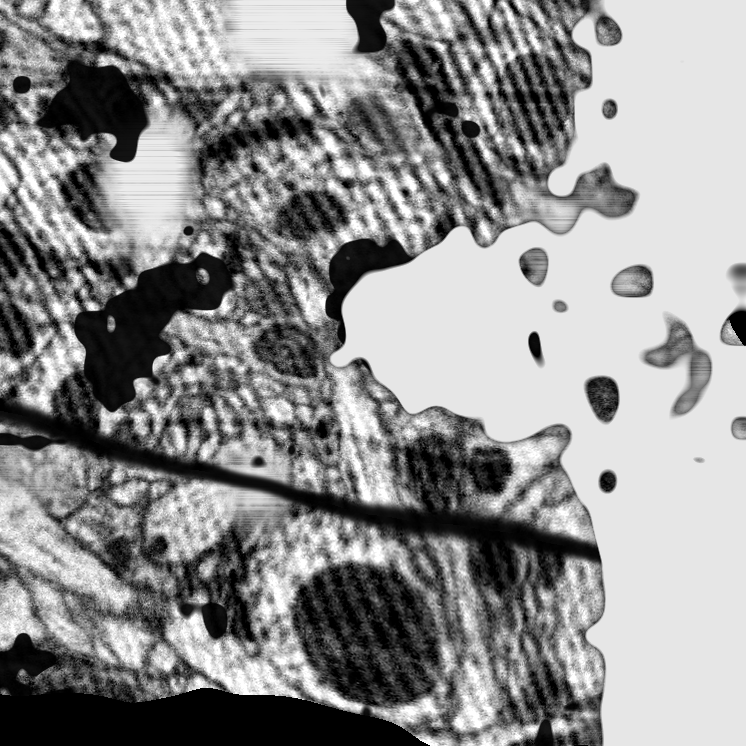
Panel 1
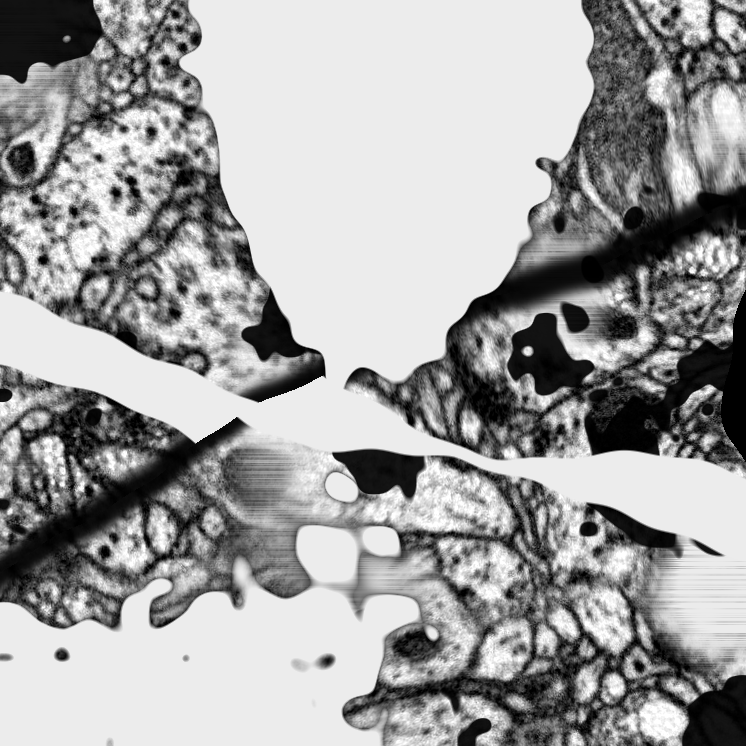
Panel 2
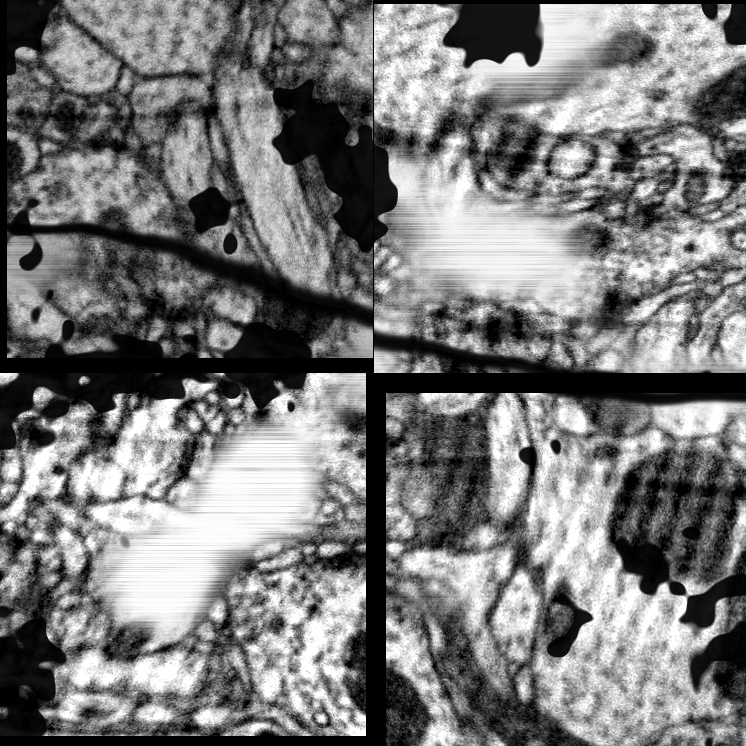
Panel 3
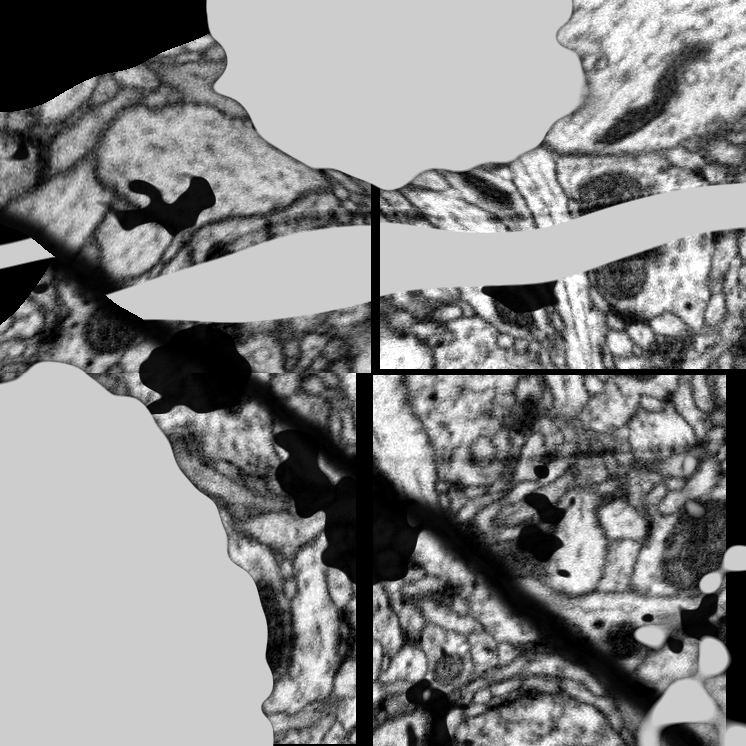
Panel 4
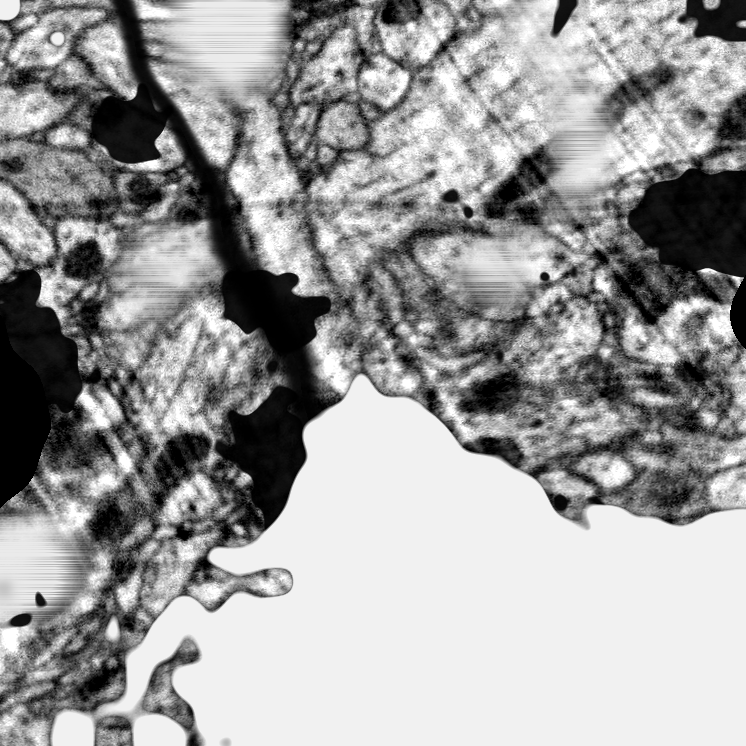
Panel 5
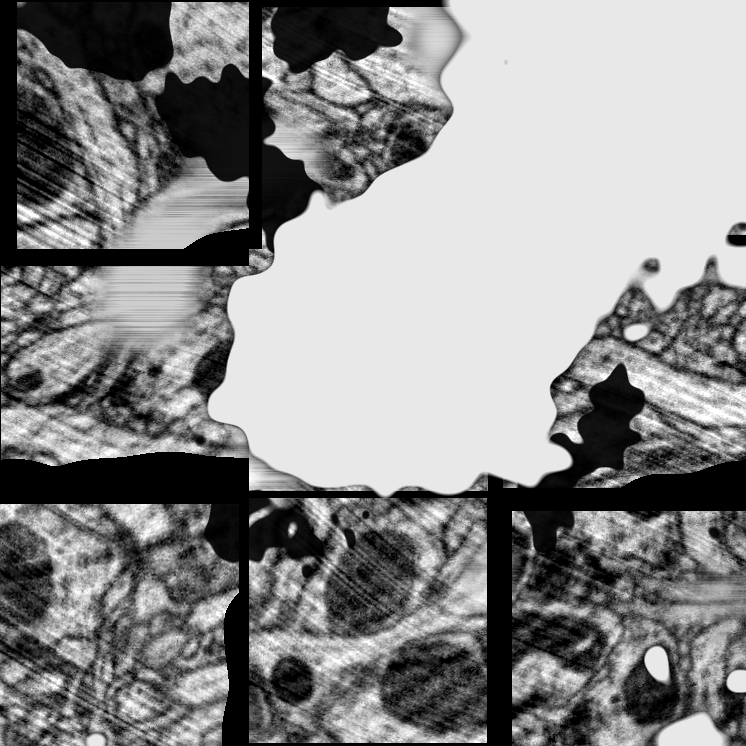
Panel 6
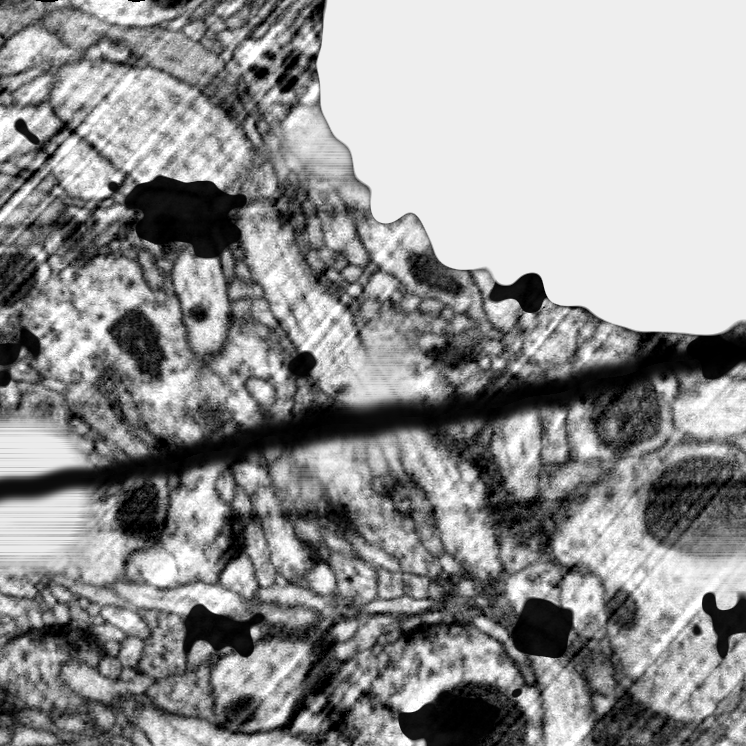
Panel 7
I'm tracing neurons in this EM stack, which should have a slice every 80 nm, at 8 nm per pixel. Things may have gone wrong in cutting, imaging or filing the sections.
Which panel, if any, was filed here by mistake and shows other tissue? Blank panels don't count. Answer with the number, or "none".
2

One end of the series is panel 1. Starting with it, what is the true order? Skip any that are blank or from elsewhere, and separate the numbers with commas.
1, 6, 4, 7, 3, 5

